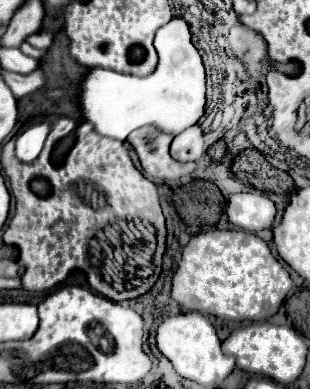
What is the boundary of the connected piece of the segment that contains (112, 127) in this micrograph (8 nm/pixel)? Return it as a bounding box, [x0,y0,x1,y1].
[77,16,207,142]

